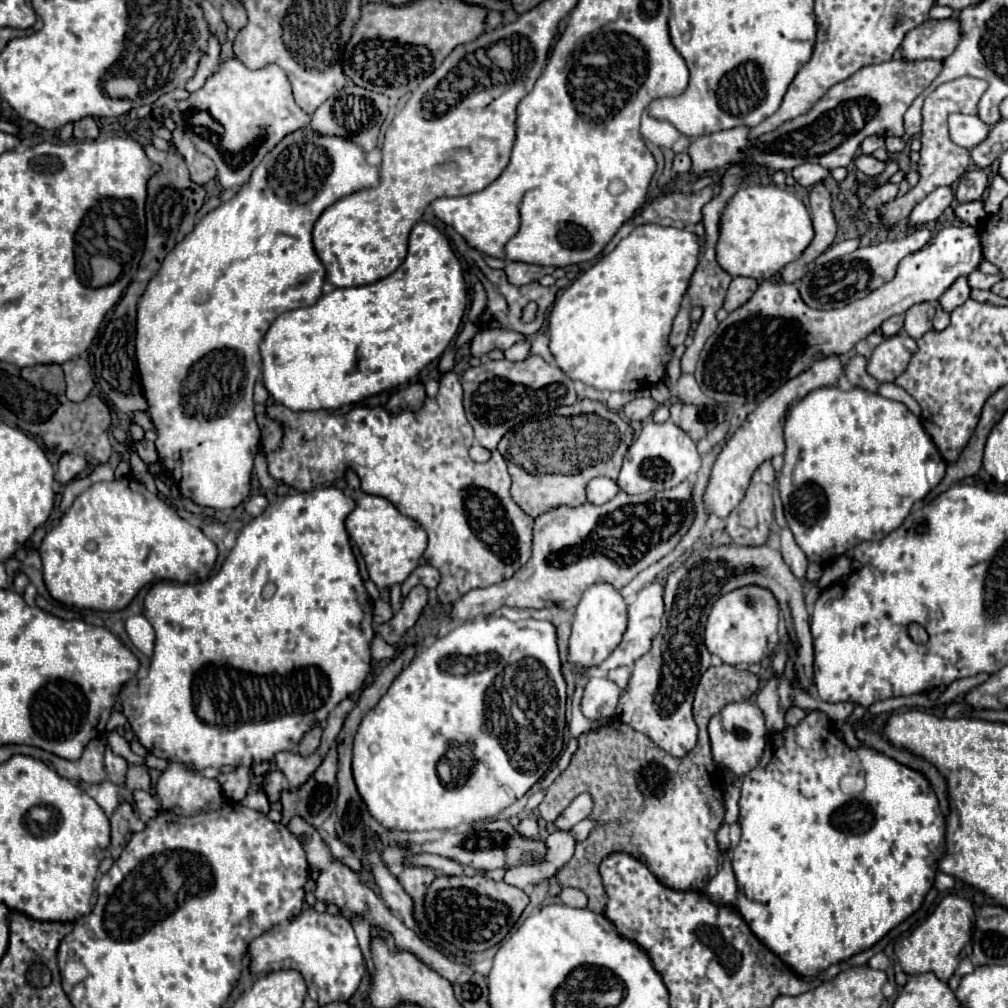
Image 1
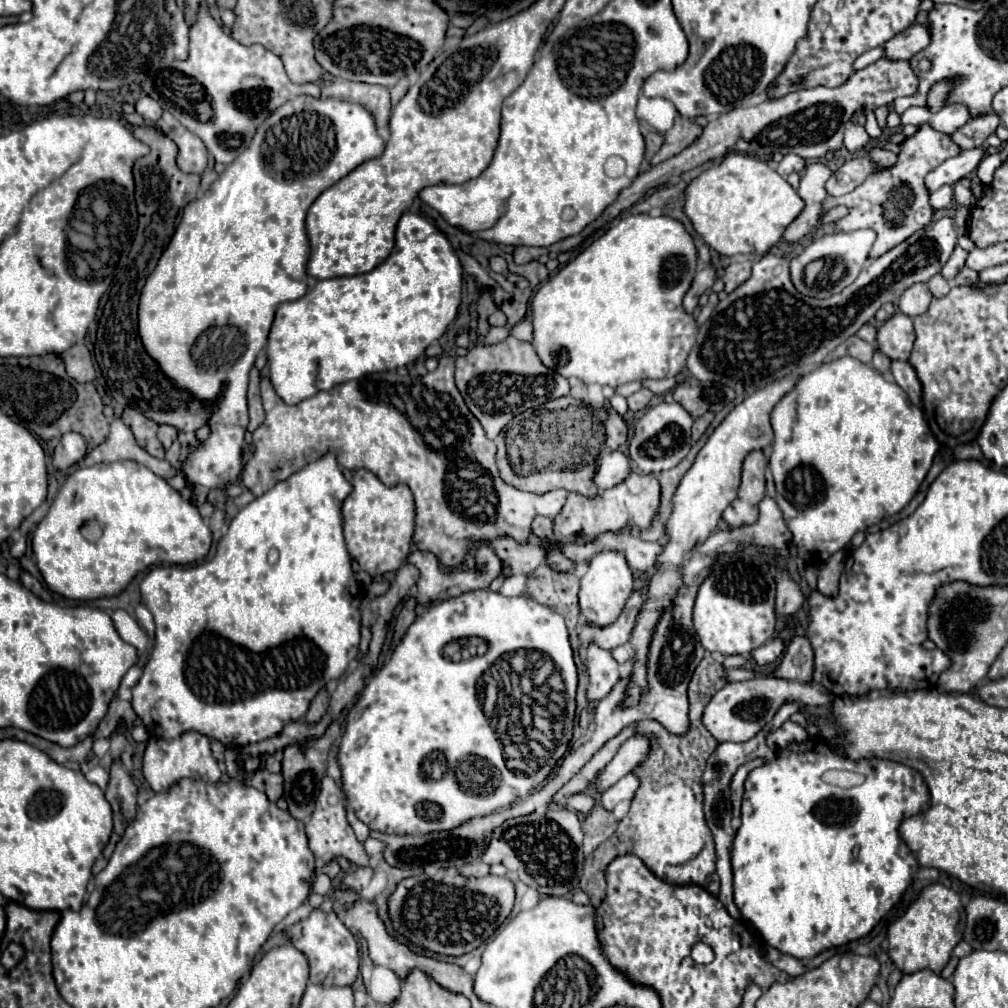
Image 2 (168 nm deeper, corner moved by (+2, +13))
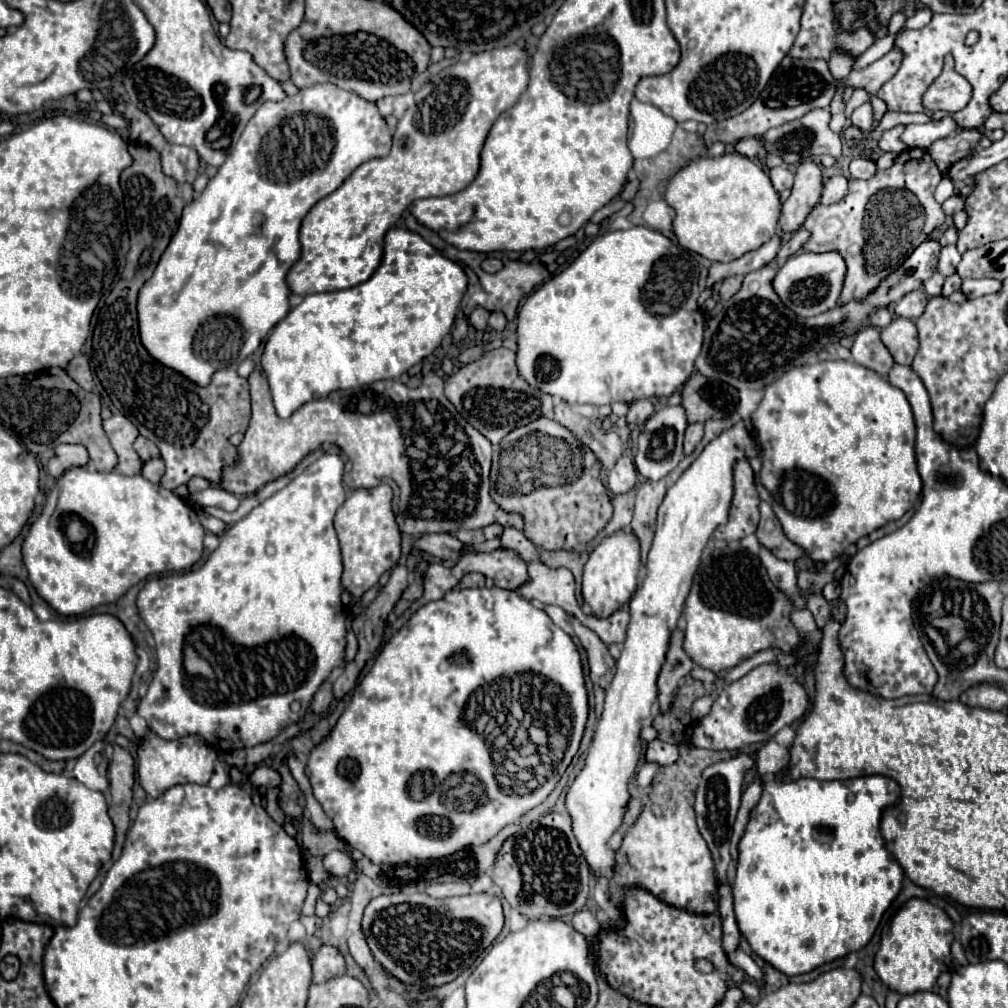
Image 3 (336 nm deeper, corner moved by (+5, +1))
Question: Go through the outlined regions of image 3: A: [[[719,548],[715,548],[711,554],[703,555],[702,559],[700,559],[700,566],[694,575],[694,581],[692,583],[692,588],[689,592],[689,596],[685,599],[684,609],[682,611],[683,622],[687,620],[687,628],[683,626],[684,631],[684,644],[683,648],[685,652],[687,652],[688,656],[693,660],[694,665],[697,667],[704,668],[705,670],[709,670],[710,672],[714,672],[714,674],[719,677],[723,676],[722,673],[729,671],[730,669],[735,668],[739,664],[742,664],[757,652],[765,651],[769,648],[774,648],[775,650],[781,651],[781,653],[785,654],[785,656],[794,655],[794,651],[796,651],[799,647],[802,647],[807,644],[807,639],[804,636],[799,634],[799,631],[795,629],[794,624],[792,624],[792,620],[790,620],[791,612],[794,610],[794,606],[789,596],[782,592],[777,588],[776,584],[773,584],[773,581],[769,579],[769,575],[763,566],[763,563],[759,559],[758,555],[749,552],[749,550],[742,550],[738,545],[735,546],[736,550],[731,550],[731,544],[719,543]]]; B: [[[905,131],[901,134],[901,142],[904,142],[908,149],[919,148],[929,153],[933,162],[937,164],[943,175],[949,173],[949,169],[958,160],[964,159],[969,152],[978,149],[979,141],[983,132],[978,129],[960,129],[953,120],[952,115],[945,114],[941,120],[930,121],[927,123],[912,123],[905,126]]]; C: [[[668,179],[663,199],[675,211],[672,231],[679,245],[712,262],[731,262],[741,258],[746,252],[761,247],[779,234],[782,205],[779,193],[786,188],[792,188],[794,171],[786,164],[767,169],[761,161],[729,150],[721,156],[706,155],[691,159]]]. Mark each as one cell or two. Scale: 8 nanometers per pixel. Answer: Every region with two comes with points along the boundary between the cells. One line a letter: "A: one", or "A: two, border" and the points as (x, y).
A: one
B: two, border (959, 128), (952, 134), (936, 139), (925, 150)
C: two, border (767, 169), (772, 187), (778, 193)

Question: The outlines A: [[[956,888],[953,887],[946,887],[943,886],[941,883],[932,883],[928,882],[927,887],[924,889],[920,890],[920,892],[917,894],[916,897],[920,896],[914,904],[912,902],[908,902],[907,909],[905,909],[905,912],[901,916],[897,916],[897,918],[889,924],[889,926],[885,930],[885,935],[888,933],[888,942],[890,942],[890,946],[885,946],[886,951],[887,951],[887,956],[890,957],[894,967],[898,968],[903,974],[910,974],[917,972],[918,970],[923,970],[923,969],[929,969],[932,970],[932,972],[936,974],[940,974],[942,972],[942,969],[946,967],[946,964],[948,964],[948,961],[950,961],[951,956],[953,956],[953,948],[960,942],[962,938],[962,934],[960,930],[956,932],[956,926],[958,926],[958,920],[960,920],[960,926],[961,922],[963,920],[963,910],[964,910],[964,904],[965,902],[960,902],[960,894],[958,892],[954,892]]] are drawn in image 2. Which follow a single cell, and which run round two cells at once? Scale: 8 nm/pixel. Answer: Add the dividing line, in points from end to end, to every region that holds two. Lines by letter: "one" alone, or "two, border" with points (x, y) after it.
A: one

